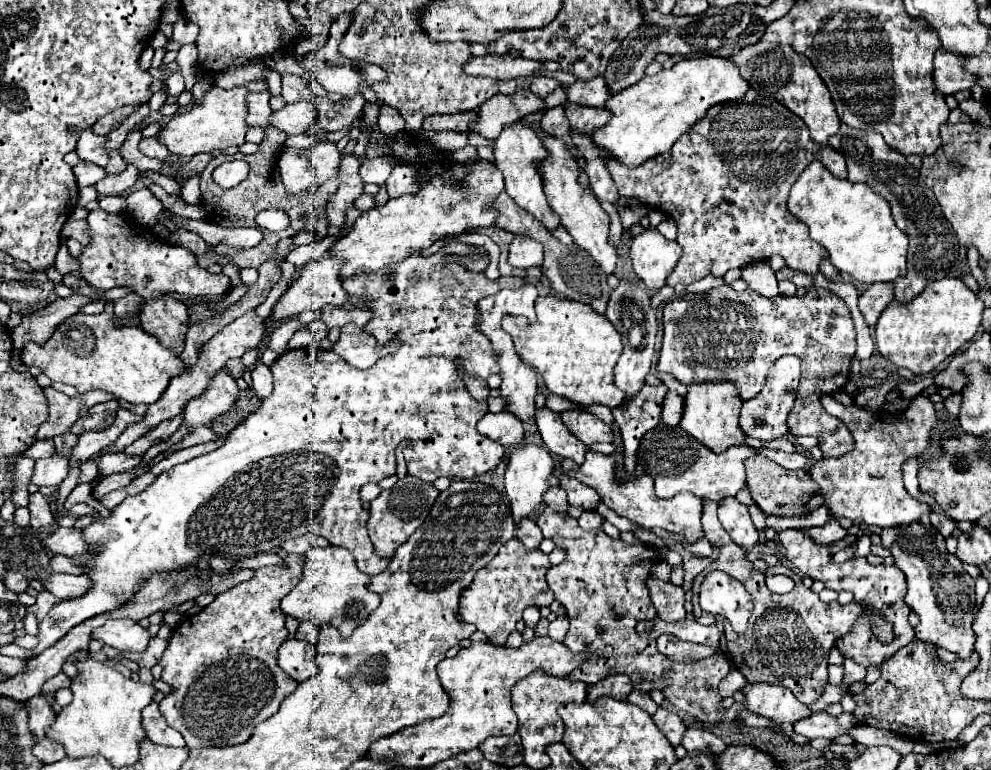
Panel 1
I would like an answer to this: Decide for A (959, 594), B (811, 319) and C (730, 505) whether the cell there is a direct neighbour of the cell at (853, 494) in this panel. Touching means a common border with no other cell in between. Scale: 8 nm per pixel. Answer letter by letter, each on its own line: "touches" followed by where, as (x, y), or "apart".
A: touches (900, 526)
B: touches (842, 422)
C: apart

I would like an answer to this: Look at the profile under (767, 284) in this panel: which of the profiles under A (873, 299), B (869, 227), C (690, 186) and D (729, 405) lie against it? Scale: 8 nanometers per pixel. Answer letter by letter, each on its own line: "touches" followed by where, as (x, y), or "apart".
A: apart
B: apart
C: touches (752, 263)
D: apart

